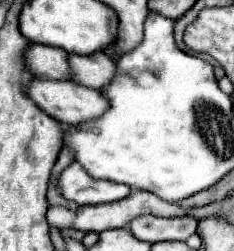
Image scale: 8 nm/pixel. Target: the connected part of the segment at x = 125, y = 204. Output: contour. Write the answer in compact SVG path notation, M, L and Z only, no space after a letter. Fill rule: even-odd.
M132 190L130 196L118 200L118 202L110 202L110 204L96 204L96 206L82 206L78 208L78 212L70 212L62 206L54 206L54 208L48 208L46 212L46 218L48 218L48 224L58 228L58 230L64 230L64 228L76 228L76 230L82 230L82 232L104 232L104 230L110 230L110 228L116 228L116 226L104 226L104 224L128 224L130 220L142 216L142 214L152 214L152 216L186 216L192 208L184 208L180 204L172 204L172 202L166 202L150 192L142 192L142 190Z

